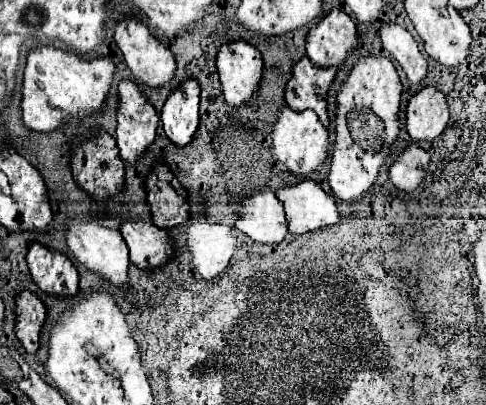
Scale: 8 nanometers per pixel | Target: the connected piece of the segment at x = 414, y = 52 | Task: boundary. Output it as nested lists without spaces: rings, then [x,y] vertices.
[[[385,25],[379,31],[383,49],[401,65],[413,85],[421,85],[427,77],[427,59],[419,51],[417,39],[401,25]]]

